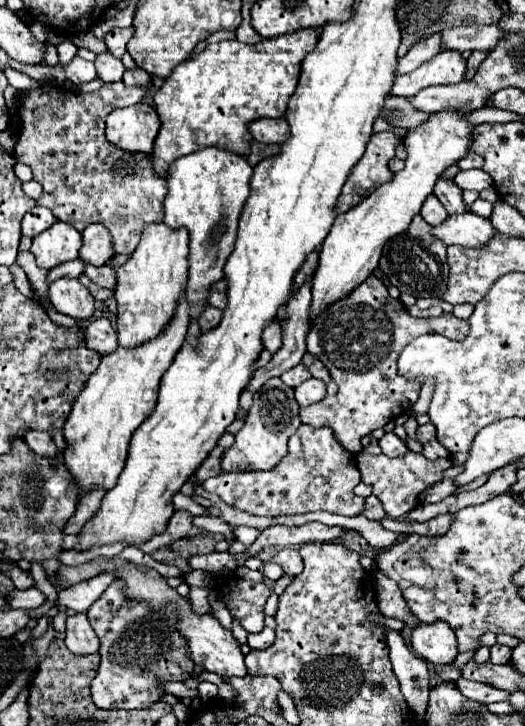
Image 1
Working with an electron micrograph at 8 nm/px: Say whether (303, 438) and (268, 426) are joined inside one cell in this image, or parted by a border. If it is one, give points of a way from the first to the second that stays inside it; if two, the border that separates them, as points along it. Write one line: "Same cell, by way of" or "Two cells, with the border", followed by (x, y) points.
Two cells, with the border (222, 472), (245, 470), (258, 472), (273, 469), (286, 456), (288, 441), (301, 424)

